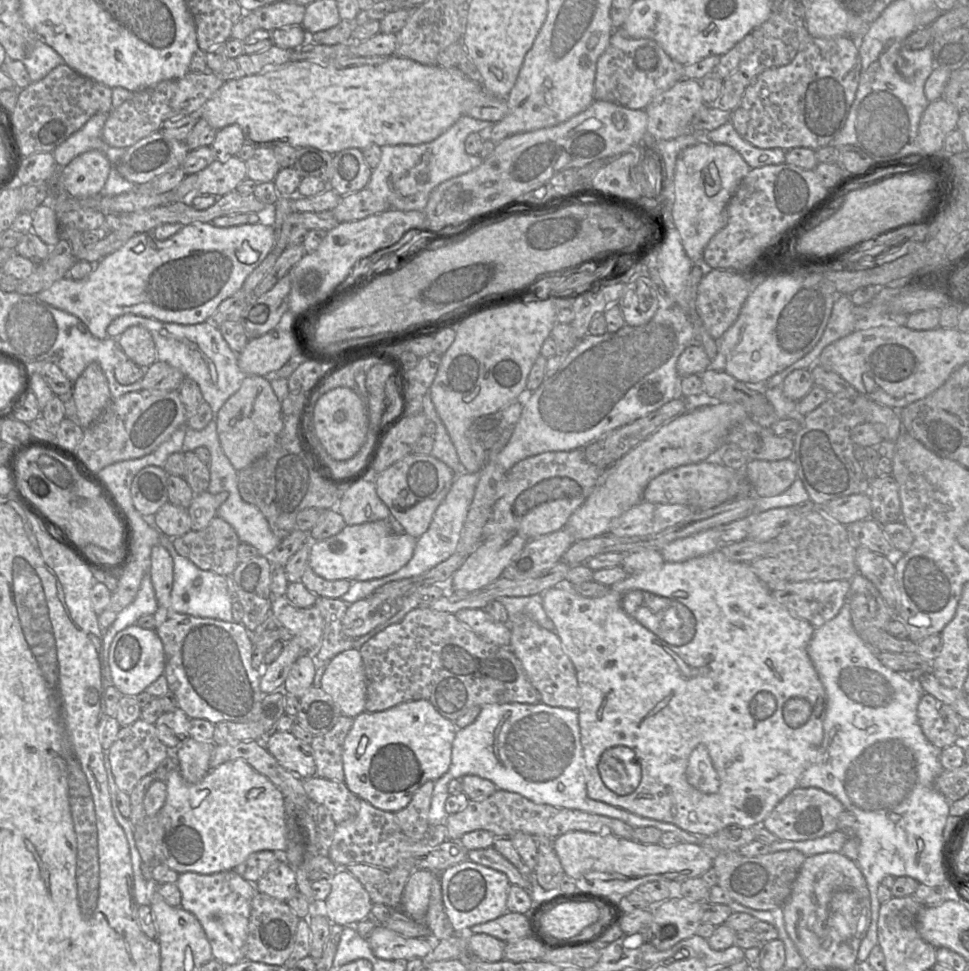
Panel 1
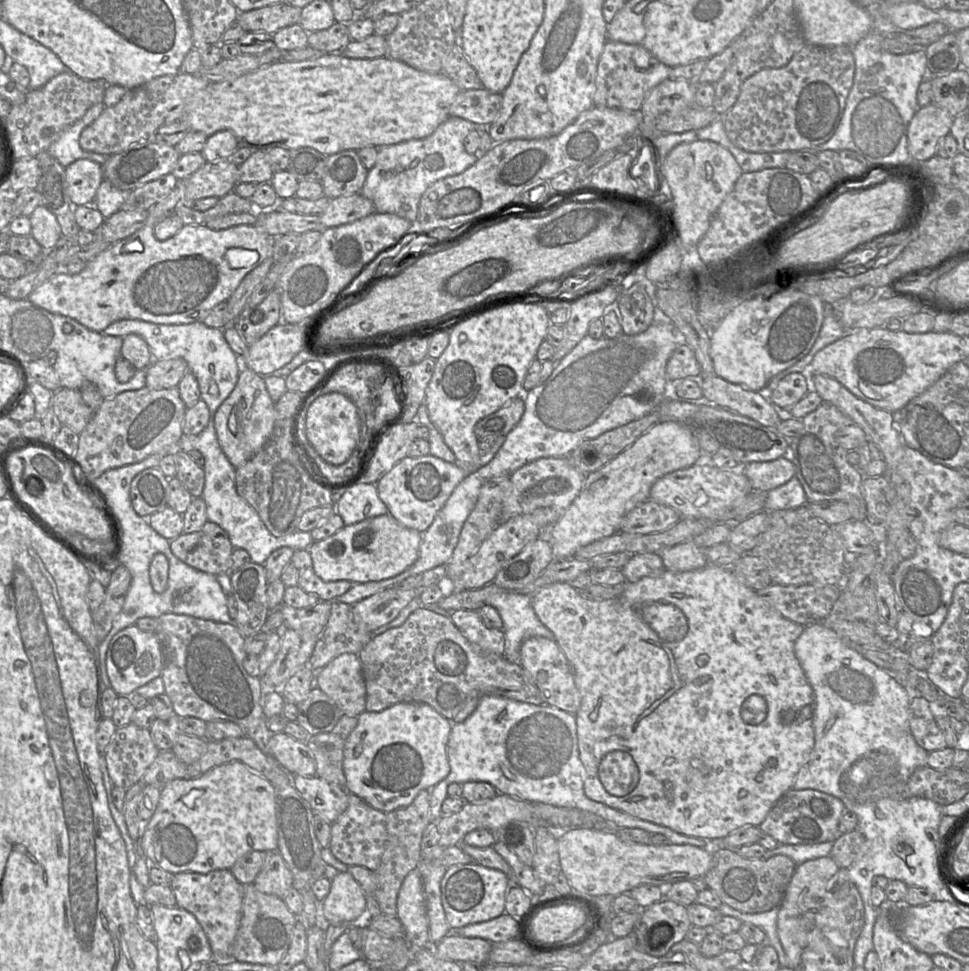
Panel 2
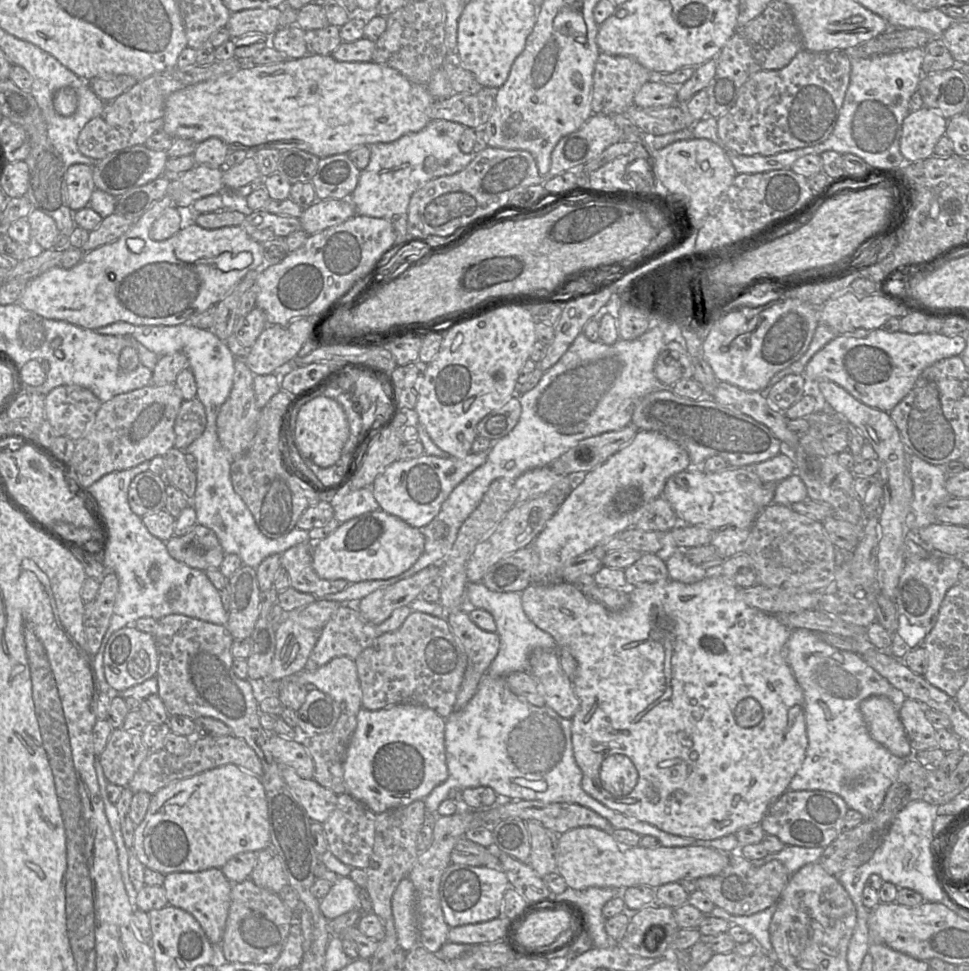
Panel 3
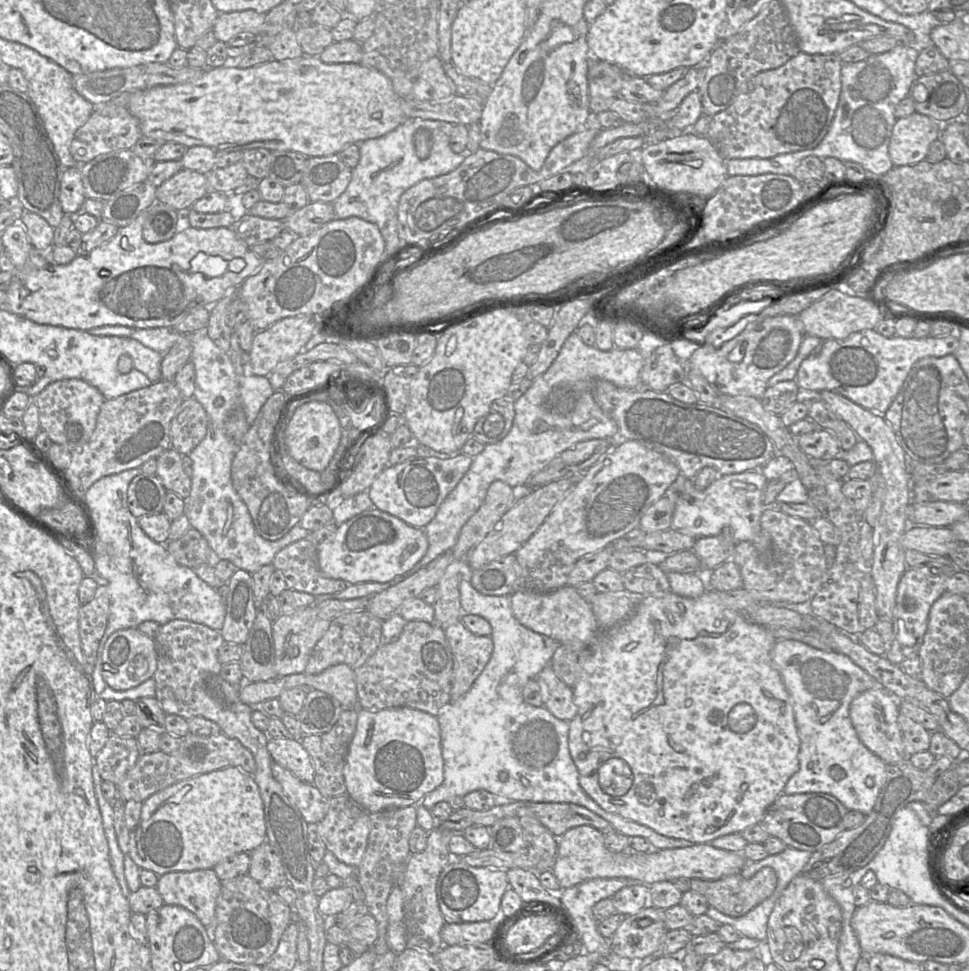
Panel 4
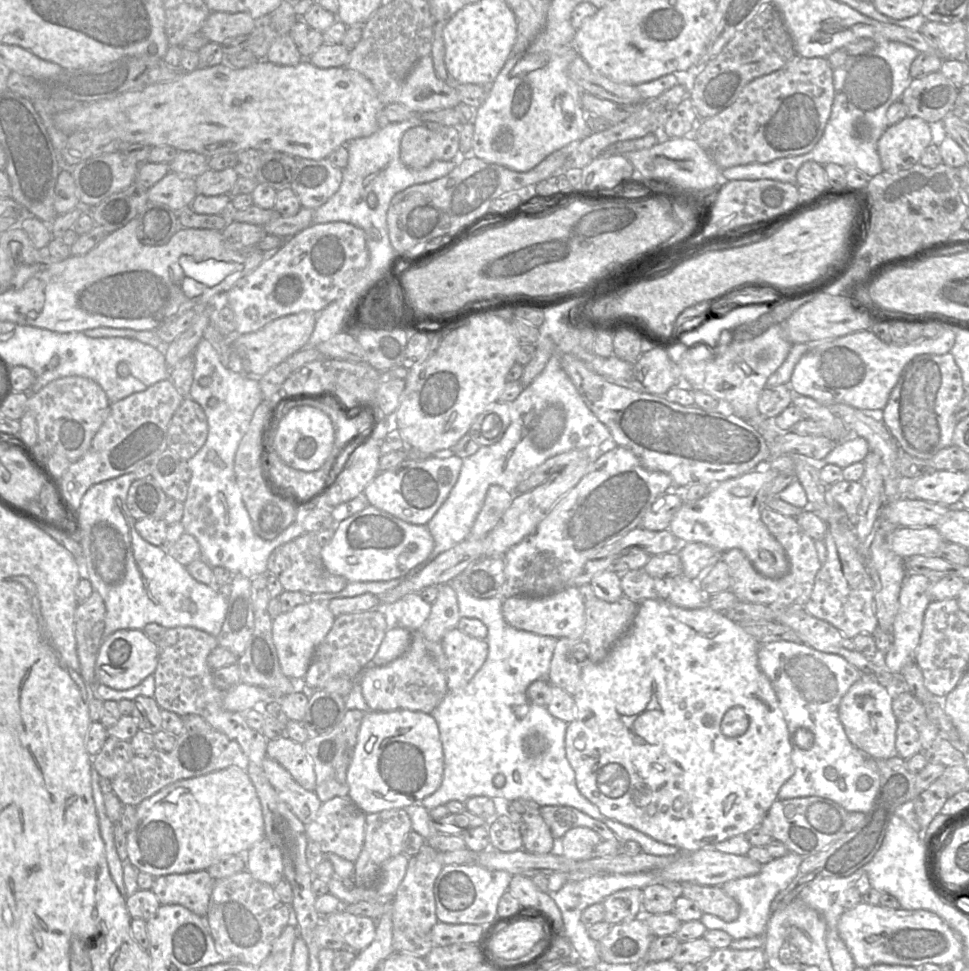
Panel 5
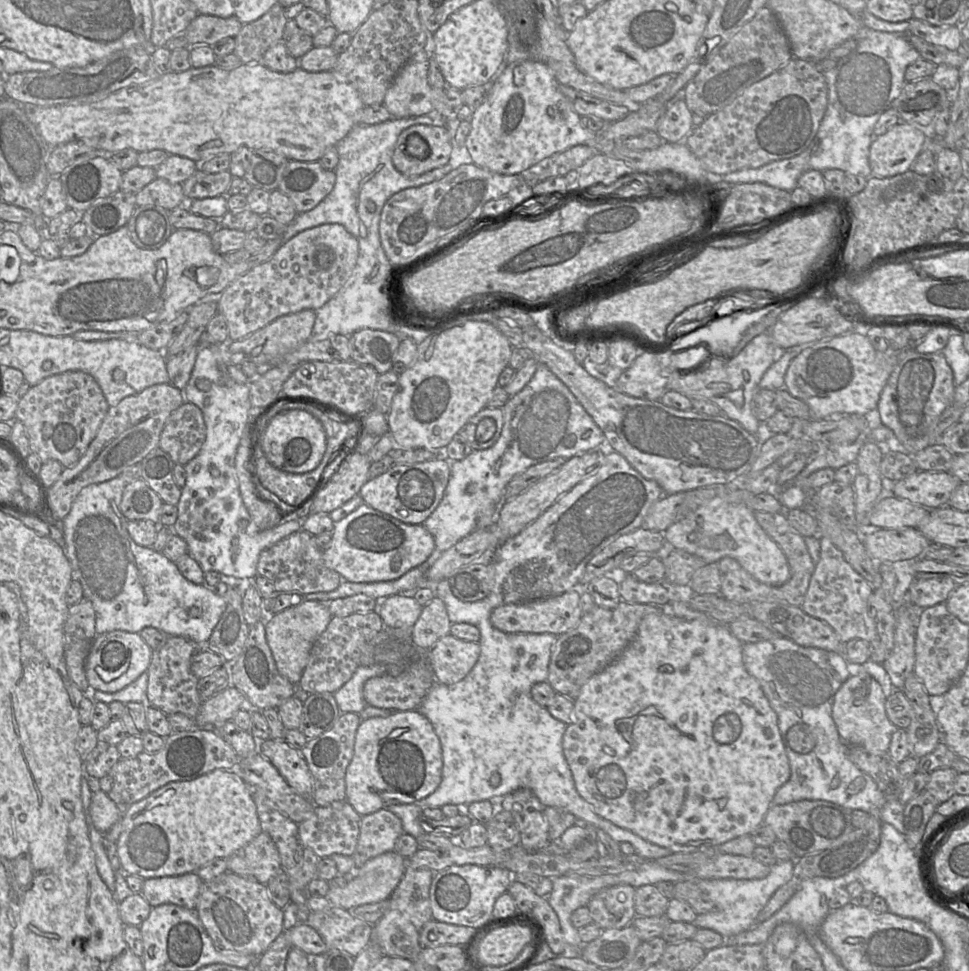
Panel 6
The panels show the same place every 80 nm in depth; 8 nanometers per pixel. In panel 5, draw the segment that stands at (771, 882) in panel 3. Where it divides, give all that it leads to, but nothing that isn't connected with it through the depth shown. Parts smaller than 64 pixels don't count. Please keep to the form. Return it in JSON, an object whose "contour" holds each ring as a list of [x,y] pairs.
{"contour":[[[682,882],[682,895],[690,899],[703,913],[717,916],[724,921],[734,921],[739,916],[739,905],[721,886]]]}

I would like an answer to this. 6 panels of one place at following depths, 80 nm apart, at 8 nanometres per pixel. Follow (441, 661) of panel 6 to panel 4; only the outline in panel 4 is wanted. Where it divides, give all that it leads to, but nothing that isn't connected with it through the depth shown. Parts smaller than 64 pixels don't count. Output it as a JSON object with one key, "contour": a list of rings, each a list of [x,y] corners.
{"contour":[[[460,620],[445,628],[453,657],[451,701],[468,692],[489,662],[494,644],[490,636],[479,636],[469,631]]]}

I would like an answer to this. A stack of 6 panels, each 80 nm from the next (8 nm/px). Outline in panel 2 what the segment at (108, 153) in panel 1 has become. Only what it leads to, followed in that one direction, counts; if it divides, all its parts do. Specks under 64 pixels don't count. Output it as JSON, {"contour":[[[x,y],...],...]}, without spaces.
{"contour":[[[103,103],[90,107],[82,118],[65,129],[58,139],[50,145],[48,152],[54,156],[62,166],[67,167],[78,159],[90,159],[100,165],[103,165],[108,160],[110,155],[86,151],[81,148],[79,143],[83,129],[92,124],[104,108],[105,105]]]}

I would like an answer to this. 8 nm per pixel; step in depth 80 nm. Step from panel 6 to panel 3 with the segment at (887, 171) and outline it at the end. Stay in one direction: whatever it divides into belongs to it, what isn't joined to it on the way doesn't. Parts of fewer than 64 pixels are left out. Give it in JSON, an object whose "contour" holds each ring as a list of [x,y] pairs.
{"contour":[[[922,107],[909,112],[902,123],[900,152],[909,162],[933,155],[938,140],[945,135],[948,119],[938,111]]]}

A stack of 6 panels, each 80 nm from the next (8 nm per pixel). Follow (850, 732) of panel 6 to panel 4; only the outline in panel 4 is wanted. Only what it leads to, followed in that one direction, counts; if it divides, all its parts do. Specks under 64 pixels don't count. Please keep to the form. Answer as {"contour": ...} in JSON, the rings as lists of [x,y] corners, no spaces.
{"contour":[[[885,688],[859,693],[850,703],[849,716],[862,744],[885,764],[909,759],[898,724],[899,702]]]}

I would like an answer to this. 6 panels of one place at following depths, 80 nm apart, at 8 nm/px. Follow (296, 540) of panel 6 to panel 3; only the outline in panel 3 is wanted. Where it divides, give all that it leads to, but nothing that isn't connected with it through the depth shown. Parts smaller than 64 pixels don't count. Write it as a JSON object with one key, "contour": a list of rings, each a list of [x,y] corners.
{"contour":[[[308,541],[297,544],[281,554],[281,568],[284,568],[288,572],[291,587],[299,592],[312,594],[317,599],[341,592],[348,587],[350,583],[344,579],[326,580],[316,574],[313,569],[313,551],[314,542]]]}

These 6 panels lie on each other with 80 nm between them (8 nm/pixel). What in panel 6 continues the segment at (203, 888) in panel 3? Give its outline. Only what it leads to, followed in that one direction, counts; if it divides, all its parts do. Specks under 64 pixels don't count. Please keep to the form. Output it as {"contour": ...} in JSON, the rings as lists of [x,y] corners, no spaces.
{"contour":[[[196,872],[154,877],[144,880],[141,894],[151,907],[175,904],[195,909],[202,884],[203,880]]]}

